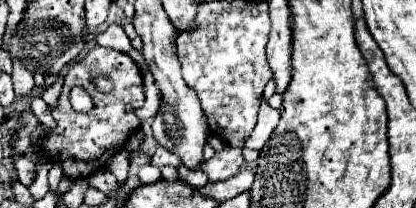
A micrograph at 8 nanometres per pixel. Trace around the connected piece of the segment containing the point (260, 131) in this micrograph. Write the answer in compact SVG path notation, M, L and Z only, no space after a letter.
M263 98L263 100L261 100L261 108L259 108L259 120L257 120L257 126L255 126L253 134L247 138L249 148L259 150L259 148L265 144L265 140L273 134L277 122L279 122L279 110L271 108L269 102Z

